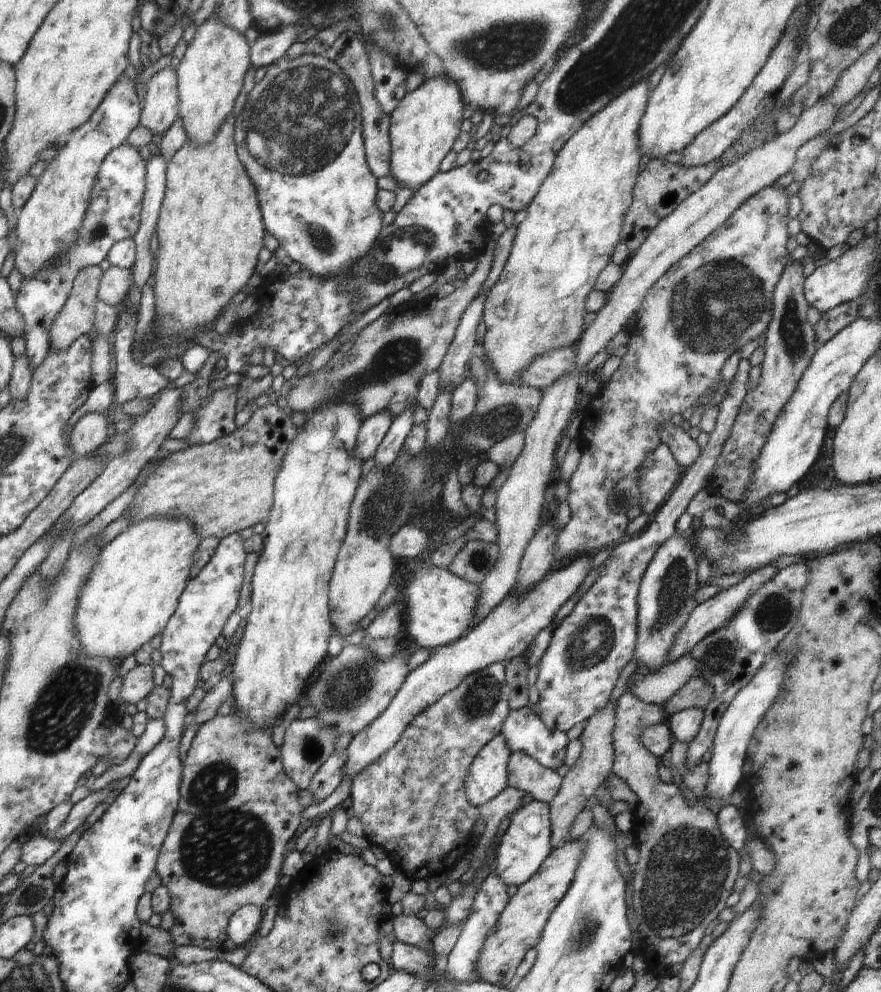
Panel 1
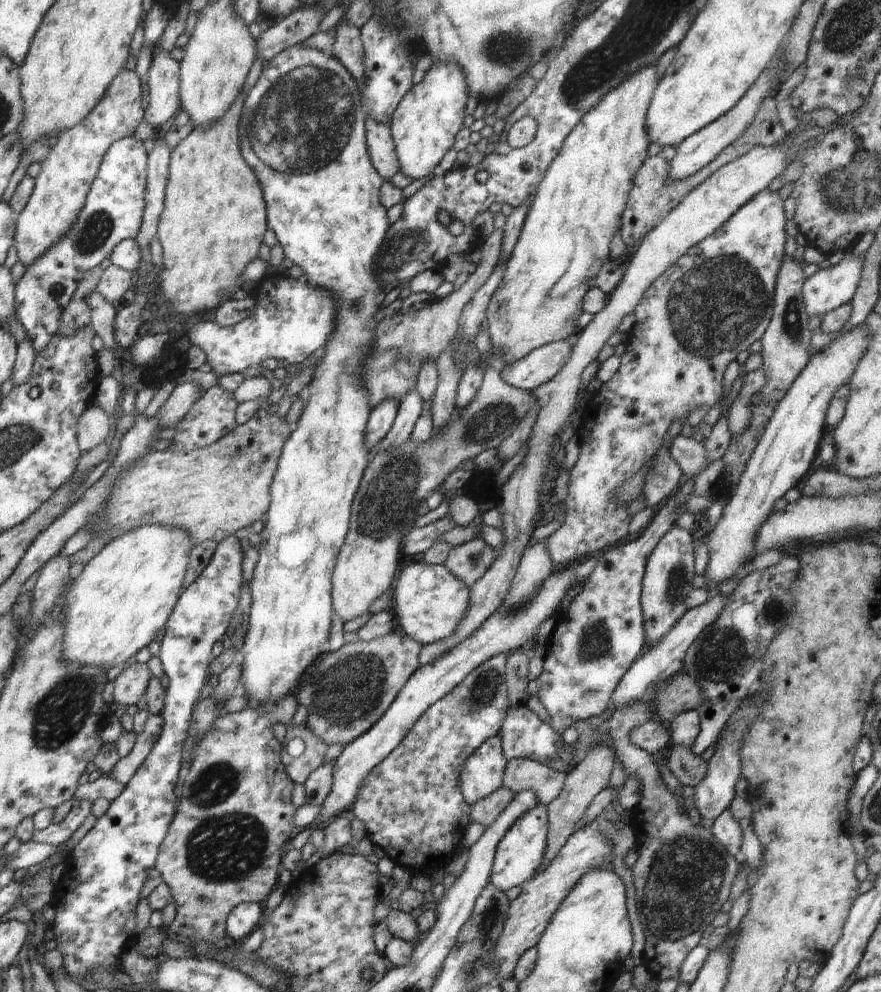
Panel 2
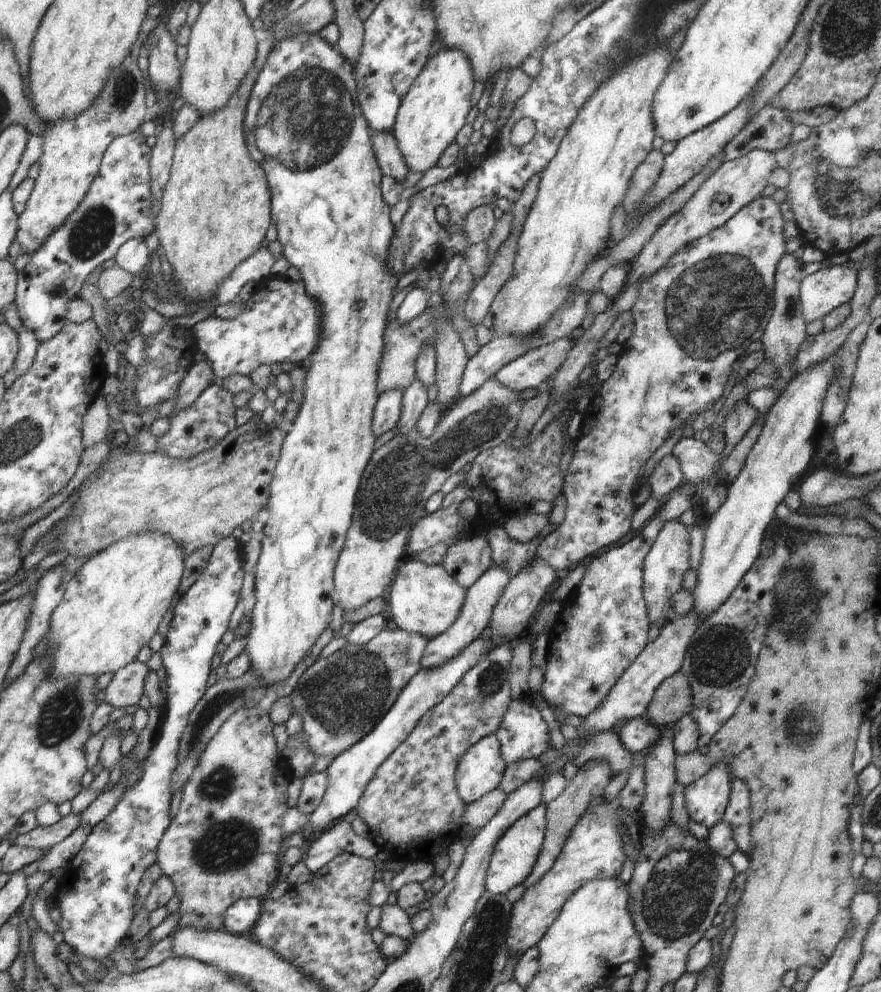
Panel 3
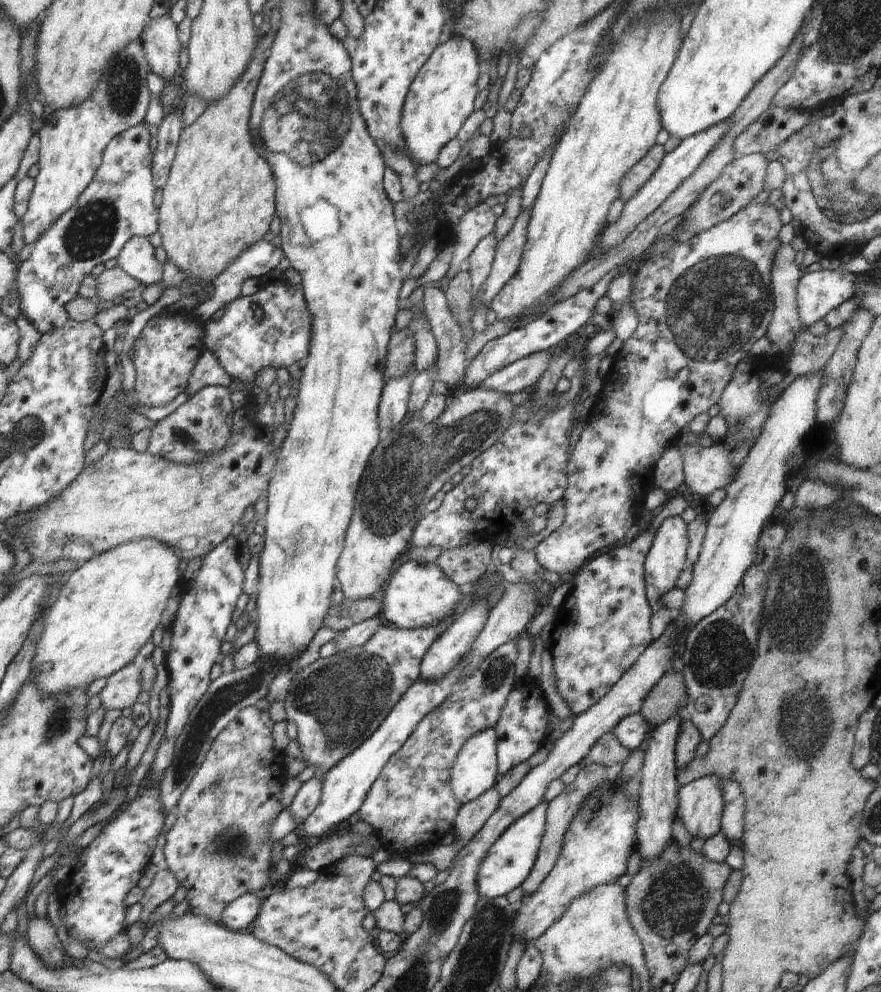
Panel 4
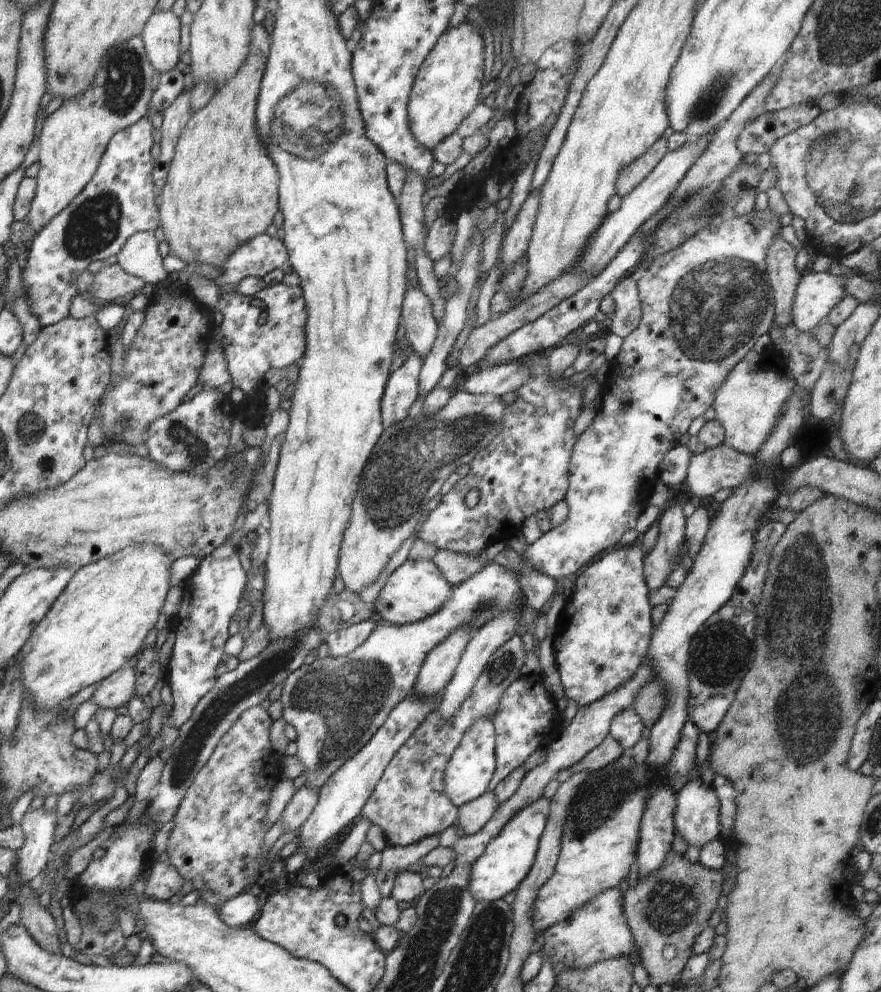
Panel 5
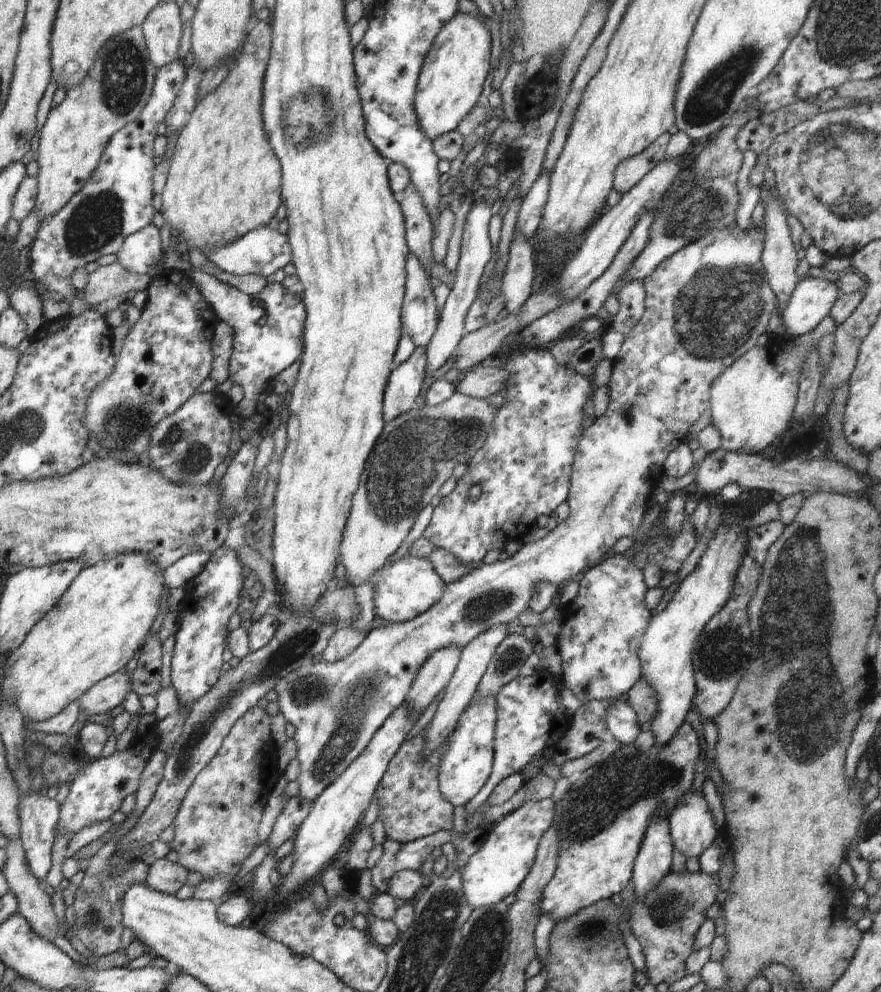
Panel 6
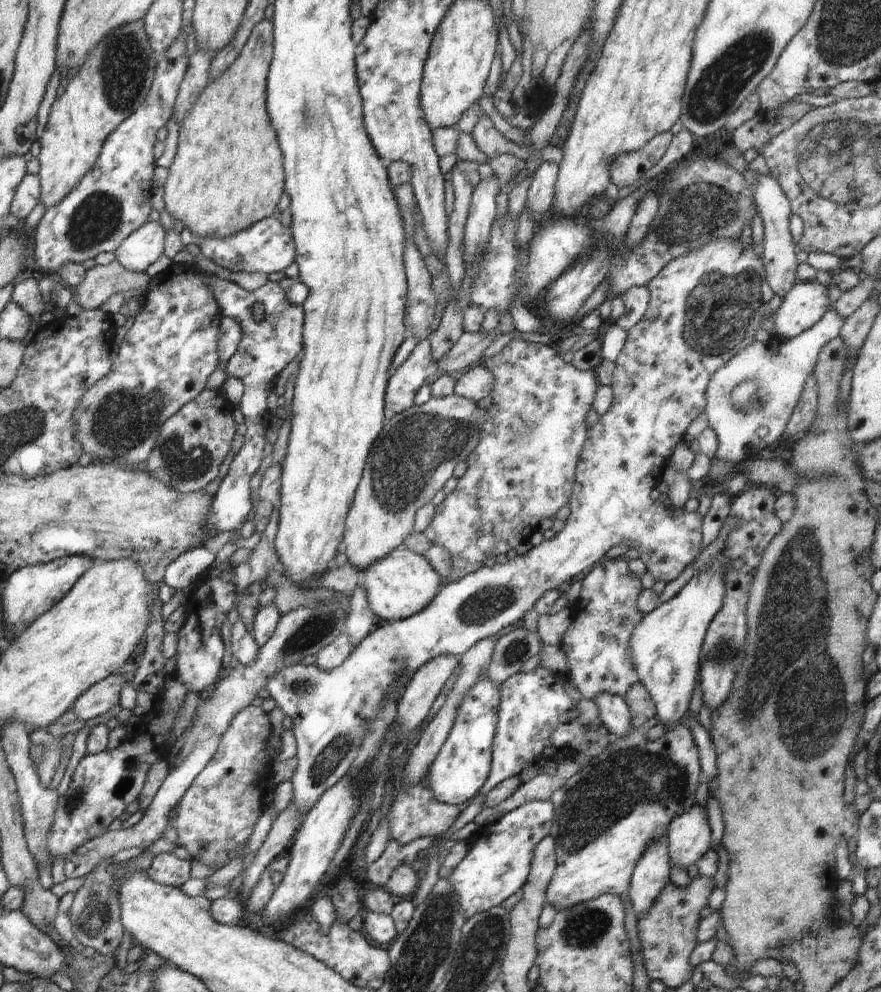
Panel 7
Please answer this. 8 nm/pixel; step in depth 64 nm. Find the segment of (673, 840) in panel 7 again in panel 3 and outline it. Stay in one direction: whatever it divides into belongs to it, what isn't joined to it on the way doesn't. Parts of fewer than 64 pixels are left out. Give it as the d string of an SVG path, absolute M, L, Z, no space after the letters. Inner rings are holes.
M717 763L705 776L684 788L684 808L690 820L712 829L723 820L729 804L731 782L725 763Z

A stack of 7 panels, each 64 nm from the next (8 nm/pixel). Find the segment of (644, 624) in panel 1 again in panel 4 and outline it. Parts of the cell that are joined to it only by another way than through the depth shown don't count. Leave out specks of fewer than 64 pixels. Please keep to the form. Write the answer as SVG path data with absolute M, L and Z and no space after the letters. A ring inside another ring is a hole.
M680 516L666 518L655 532L652 548L648 551L644 561L644 582L646 585L646 598L652 610L662 608L660 596L676 588L676 581L680 572L686 567L686 553L688 550L687 524Z

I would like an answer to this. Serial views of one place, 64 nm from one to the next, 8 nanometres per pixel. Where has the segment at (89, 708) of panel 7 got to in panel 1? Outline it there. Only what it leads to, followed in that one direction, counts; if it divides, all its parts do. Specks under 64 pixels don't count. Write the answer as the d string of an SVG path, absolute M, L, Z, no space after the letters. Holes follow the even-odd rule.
M139 665L122 678L120 699L125 705L136 705L143 698L147 698L153 690L153 669L150 665Z

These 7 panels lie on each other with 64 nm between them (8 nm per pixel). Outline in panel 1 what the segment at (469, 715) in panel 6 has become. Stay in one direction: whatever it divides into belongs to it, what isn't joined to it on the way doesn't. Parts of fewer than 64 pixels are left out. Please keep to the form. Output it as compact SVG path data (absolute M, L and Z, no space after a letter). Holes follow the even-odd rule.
M498 734L480 750L464 778L468 803L476 807L484 805L508 787L509 756L502 734Z

